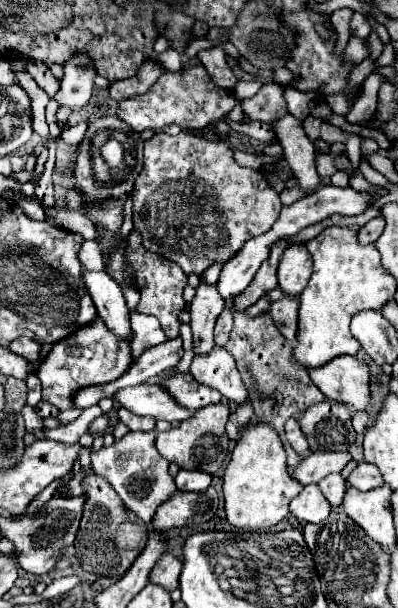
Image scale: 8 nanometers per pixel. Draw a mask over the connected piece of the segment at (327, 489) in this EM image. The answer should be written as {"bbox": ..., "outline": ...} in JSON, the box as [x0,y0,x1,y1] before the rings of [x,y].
{"bbox":[318,473,346,507],"outline":[[[332,473],[332,475],[324,477],[324,479],[318,483],[318,487],[322,489],[324,497],[326,497],[330,503],[334,503],[334,507],[338,507],[340,501],[342,501],[342,497],[344,497],[344,491],[346,491],[346,479],[344,479],[340,473]]]}

